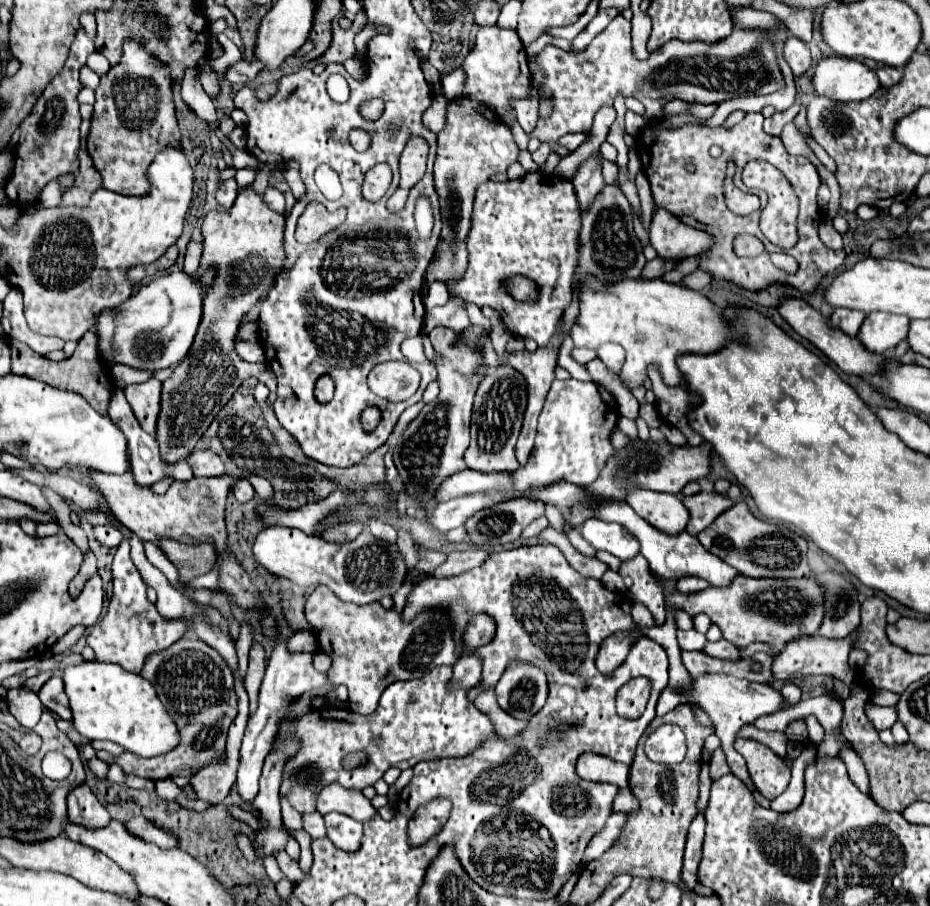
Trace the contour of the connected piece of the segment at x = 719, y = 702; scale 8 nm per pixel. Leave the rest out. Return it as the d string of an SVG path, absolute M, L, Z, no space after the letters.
M704 675L700 679L692 679L692 695L690 697L684 697L684 695L672 691L670 687L666 687L662 691L660 699L658 699L656 715L662 717L668 711L672 711L678 703L688 703L688 701L698 703L710 715L710 719L716 725L716 735L722 741L722 749L724 749L724 755L726 755L726 761L728 761L730 771L741 781L744 781L751 792L756 791L756 787L754 787L754 783L752 783L752 779L750 778L746 761L738 755L738 751L732 749L734 737L736 737L738 729L744 723L752 723L752 721L756 721L762 715L772 715L772 713L776 713L780 709L784 709L784 697L782 697L782 693L776 691L772 685L750 683L746 679L736 679L736 677L730 677L730 675L726 675L726 677L724 675Z

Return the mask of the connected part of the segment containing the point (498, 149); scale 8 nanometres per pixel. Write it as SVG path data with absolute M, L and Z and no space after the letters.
M456 99L448 103L448 119L446 119L446 127L438 133L438 153L436 153L436 163L434 163L434 177L436 177L436 189L440 195L440 205L442 205L442 243L438 245L438 261L434 267L428 267L426 271L426 281L444 281L448 275L460 275L460 271L464 271L466 263L468 263L468 251L464 247L464 239L468 235L468 223L470 223L470 215L472 215L472 203L474 203L474 195L480 183L486 183L492 175L496 173L506 173L508 167L512 163L518 161L520 155L520 147L516 145L510 127L506 127L500 119L496 119L496 115L492 115L492 111L488 111L488 107L474 107L470 103L470 99Z

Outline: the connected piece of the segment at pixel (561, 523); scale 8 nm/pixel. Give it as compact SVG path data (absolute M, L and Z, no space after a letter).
M545 505L545 516L551 527L560 533L565 532L565 520L561 513L553 505Z

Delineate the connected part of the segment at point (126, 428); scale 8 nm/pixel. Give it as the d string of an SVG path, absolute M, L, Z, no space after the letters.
M112 387L112 403L110 403L110 417L114 417L114 423L122 429L122 433L126 435L128 439L128 447L132 451L132 469L136 471L136 481L140 485L152 485L156 481L160 481L162 477L174 477L178 481L188 481L192 477L192 471L188 467L186 461L178 461L178 463L166 463L160 455L160 449L158 449L158 443L156 443L156 437L148 435L138 419L134 417L128 401L124 399L124 393L118 389L118 387Z

